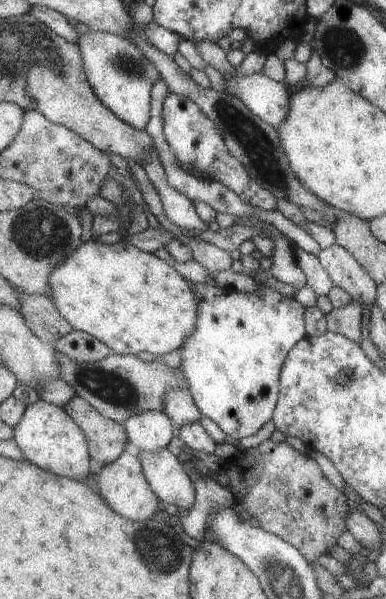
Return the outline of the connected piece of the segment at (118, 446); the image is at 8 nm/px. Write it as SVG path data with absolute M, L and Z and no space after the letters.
M80 396L74 397L64 409L68 415L72 416L72 419L76 420L76 423L80 424L87 435L88 445L96 466L108 465L108 463L116 461L126 451L124 447L128 443L129 435L124 424L102 415L87 399Z

